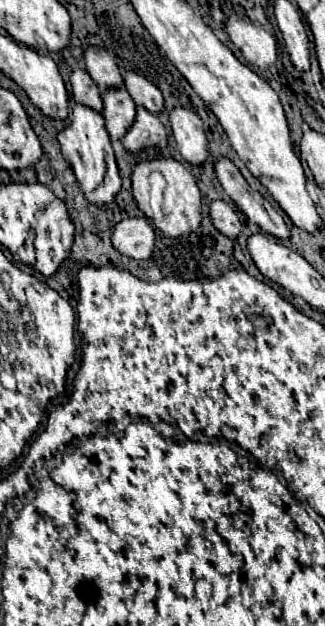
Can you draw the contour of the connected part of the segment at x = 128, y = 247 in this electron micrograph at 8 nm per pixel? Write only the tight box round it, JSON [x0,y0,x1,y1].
[113,218,155,260]

